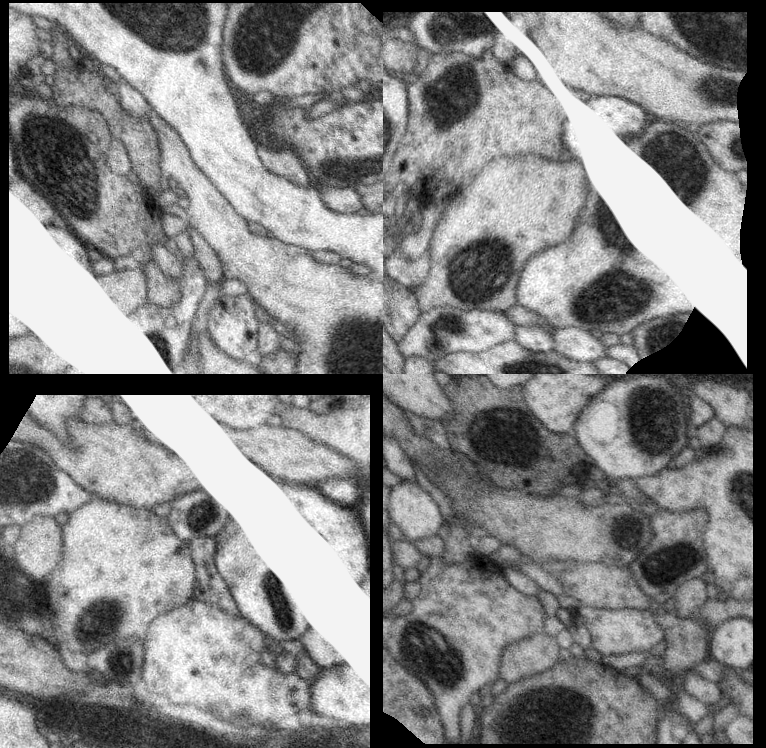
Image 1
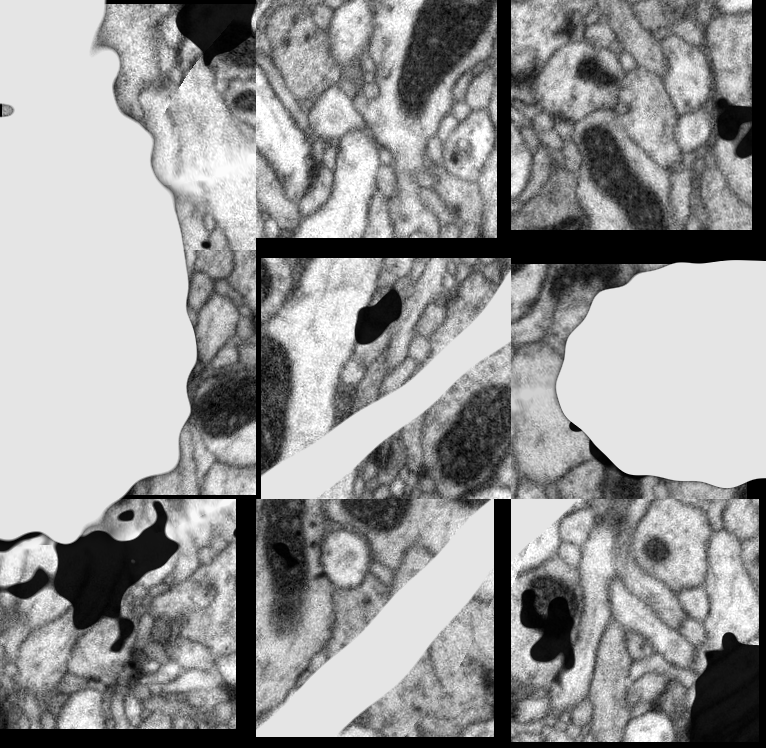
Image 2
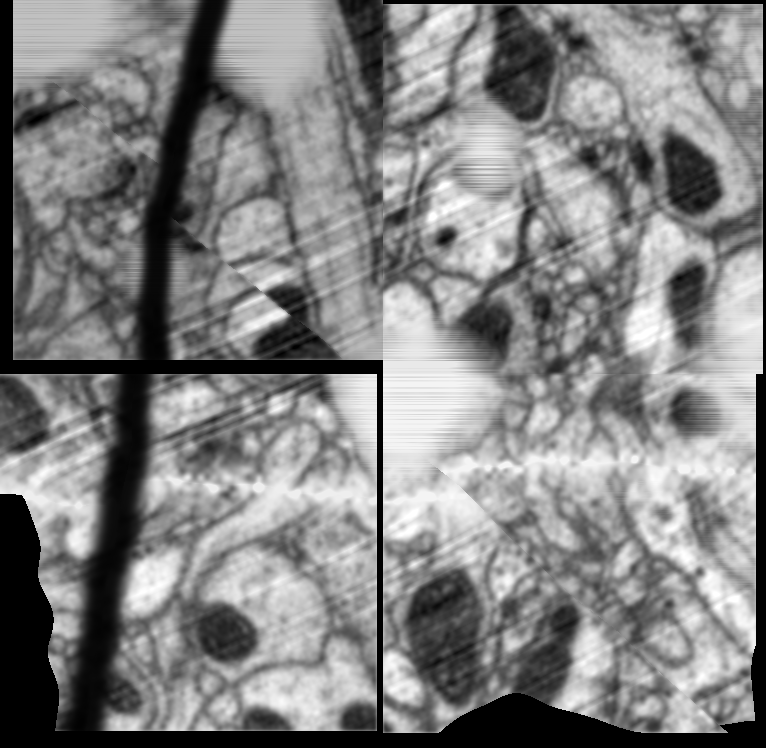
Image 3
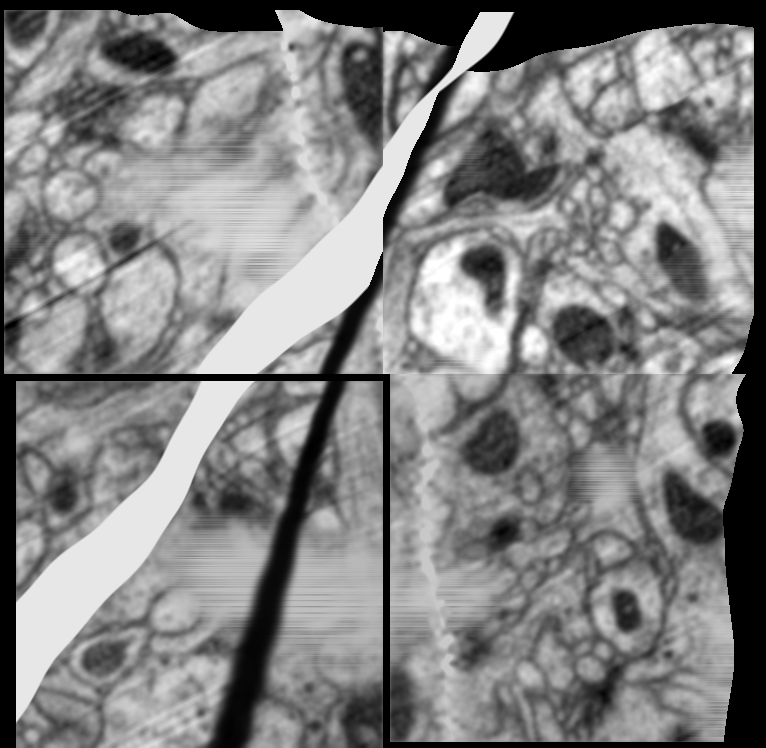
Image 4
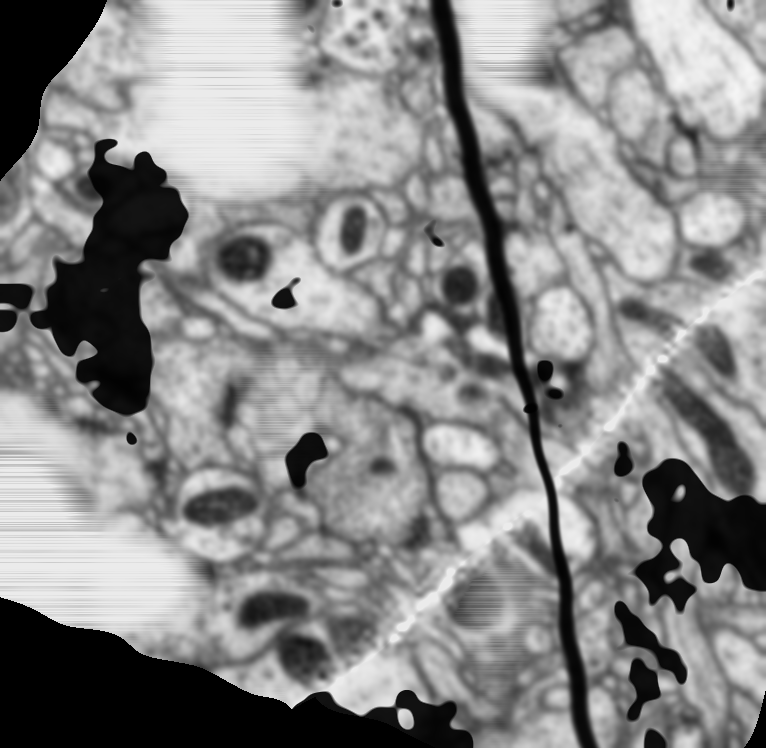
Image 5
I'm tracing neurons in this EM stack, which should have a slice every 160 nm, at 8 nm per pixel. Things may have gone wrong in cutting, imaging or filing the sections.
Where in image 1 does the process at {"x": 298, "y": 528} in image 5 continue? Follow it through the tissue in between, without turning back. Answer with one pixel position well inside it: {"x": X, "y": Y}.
{"x": 285, "y": 163}

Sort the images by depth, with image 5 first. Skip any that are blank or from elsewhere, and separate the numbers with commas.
5, 4, 3, 2, 1

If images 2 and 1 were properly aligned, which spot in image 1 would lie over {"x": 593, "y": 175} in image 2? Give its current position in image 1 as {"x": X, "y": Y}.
{"x": 578, "y": 508}

